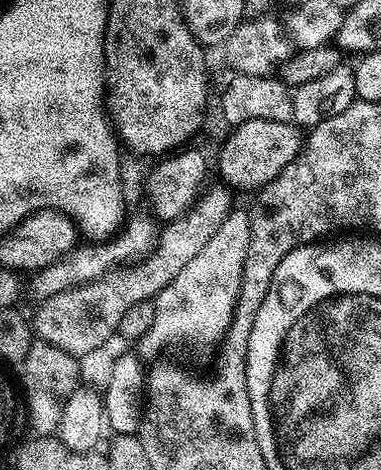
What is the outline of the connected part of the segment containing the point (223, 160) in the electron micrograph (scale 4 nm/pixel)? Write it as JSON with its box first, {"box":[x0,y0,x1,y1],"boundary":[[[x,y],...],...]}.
{"box":[217,119,303,192],"boundary":[[[249,119],[239,123],[217,148],[218,175],[222,178],[219,180],[235,192],[261,192],[262,187],[268,182],[268,177],[273,176],[276,169],[284,168],[302,152],[303,142],[303,132],[293,122]]]}

